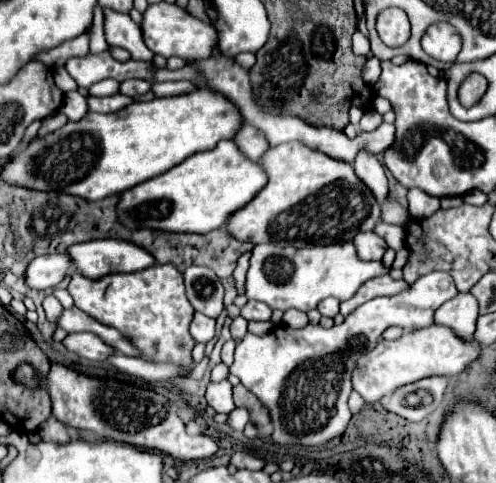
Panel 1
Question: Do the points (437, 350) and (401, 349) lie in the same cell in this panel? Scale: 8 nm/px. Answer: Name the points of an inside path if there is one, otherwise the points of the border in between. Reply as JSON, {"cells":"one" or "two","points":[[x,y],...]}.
{"cells":"one","points":[[421,357]]}

